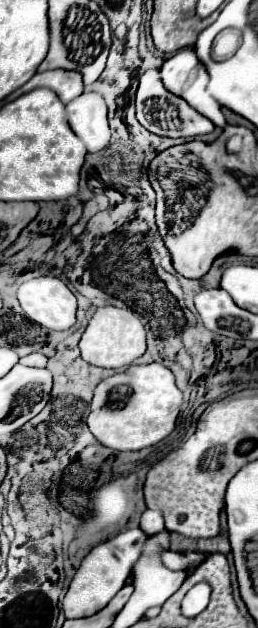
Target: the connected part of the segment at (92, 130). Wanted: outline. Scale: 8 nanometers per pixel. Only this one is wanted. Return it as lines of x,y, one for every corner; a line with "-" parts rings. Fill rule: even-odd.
84,92
66,106
68,122
74,134
86,144
88,152
100,152
110,142
106,102
96,92

